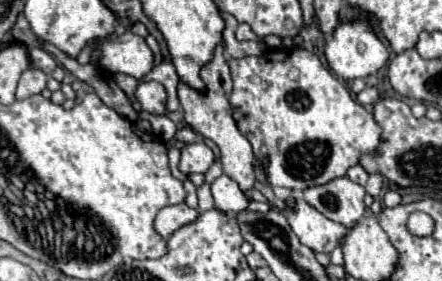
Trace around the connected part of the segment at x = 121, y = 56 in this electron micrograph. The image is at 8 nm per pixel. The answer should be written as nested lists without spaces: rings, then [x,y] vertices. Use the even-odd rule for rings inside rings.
[[[126,30],[122,36],[106,40],[100,44],[100,58],[96,66],[108,70],[110,74],[126,74],[140,80],[144,74],[152,70],[154,54],[146,46],[144,38]]]

